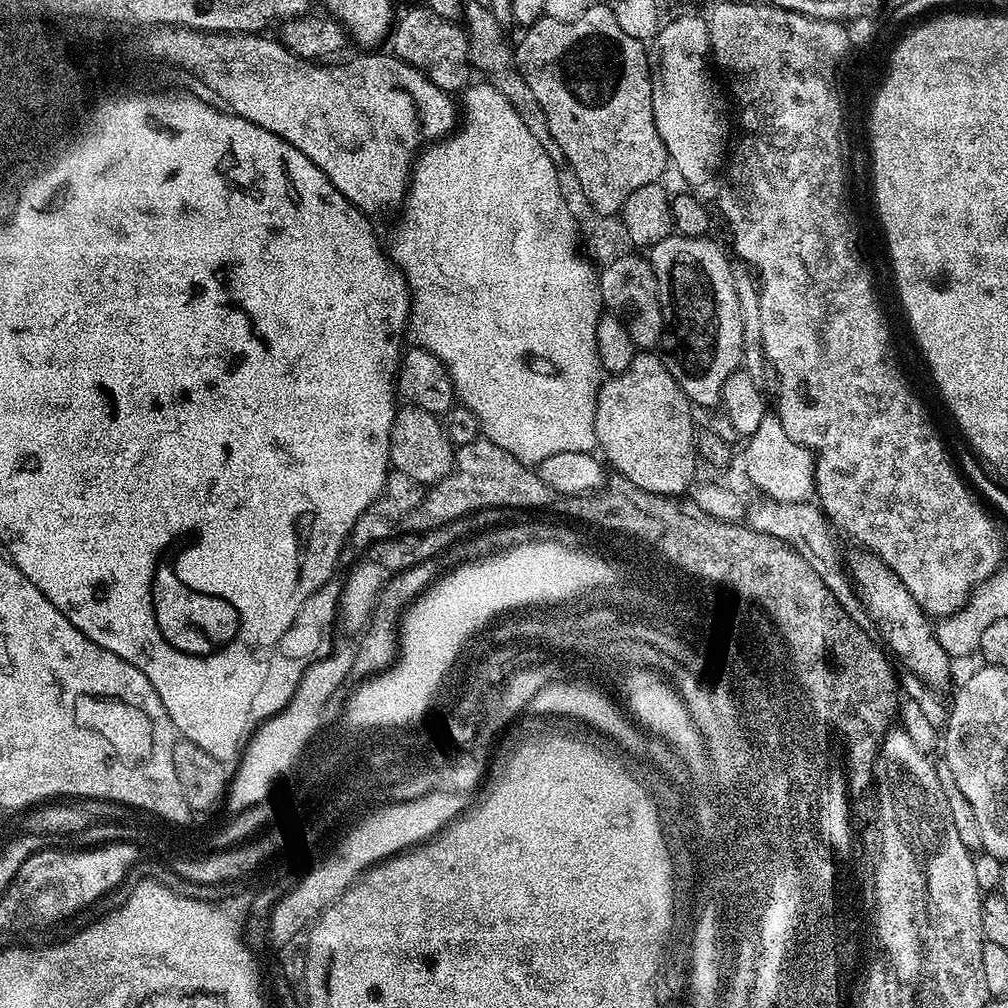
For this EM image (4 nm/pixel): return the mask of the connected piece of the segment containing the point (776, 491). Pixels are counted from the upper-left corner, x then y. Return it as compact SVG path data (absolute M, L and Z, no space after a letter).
M766 412L761 425L754 430L754 434L745 441L744 472L747 478L760 490L765 497L784 503L802 503L813 501L815 497L815 485L806 475L798 472L800 460L795 454L803 455L805 448L794 442L787 434L785 427L777 413Z

